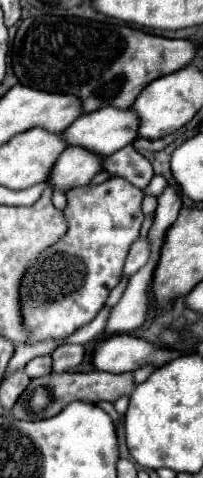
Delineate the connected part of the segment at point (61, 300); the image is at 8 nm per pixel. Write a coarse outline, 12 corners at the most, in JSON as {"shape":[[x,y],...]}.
{"shape":[[121,176],[65,192],[67,232],[19,284],[25,344],[65,340],[143,224]]}

